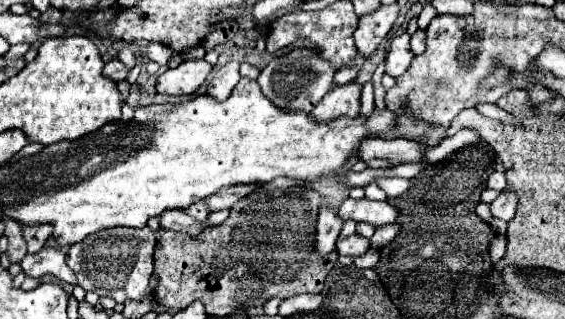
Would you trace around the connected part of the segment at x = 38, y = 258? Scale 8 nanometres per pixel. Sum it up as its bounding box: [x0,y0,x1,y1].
[21,248,75,286]

